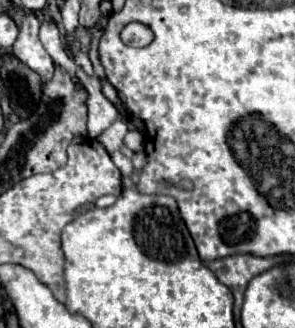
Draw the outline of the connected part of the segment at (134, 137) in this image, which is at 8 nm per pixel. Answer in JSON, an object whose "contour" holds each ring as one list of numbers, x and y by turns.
{"contour":[[128,132,126,134,126,138,124,138,124,144,130,148,130,150,134,150,134,152,140,152,142,148,144,148,144,144,142,144,144,140,142,140,142,134,140,132]]}

